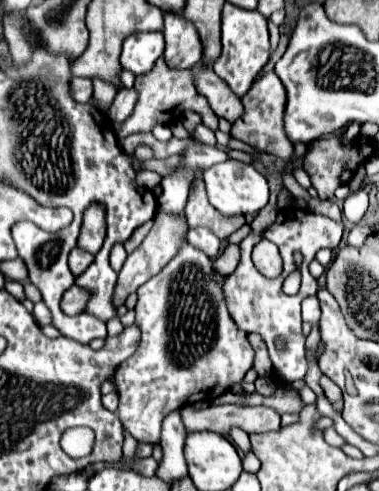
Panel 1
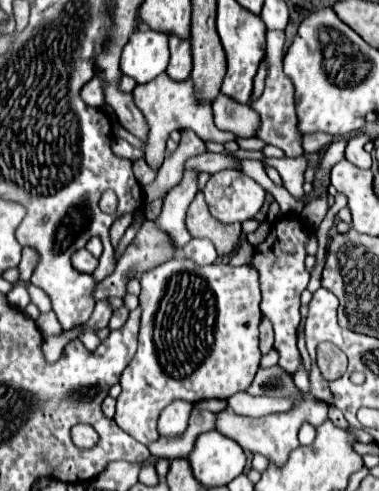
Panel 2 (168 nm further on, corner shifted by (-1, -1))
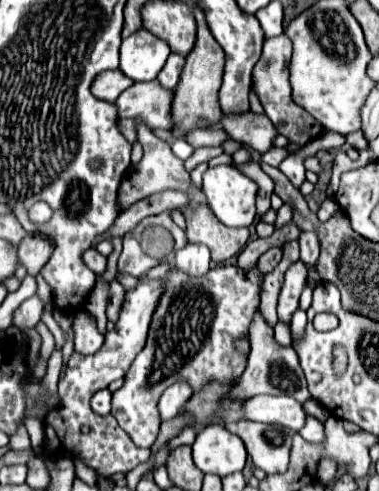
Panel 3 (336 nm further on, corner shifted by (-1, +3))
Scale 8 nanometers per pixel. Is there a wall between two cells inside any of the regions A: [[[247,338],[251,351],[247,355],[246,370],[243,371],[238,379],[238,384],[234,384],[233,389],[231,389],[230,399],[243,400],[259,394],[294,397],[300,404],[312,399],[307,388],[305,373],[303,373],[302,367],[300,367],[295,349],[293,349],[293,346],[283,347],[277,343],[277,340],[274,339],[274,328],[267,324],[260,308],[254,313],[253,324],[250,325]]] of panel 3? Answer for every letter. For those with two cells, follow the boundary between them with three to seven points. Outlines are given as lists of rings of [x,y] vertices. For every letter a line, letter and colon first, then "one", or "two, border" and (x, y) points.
A: one

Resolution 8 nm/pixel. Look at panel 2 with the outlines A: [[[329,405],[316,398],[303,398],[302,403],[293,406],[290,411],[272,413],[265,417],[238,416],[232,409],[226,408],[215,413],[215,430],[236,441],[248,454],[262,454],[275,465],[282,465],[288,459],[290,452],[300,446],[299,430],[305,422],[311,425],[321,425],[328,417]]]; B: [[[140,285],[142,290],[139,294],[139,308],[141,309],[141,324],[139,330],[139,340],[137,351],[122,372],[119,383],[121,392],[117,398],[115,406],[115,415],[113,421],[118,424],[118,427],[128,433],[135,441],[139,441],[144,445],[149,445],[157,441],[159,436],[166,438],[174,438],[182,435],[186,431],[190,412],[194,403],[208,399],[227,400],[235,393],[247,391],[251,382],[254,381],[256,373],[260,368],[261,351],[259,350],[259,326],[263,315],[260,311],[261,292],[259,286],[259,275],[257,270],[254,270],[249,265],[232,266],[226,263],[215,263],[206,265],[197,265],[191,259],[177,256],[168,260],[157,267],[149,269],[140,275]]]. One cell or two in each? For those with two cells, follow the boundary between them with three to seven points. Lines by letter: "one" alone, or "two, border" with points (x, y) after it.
A: one
B: two, border (193, 403), (184, 399), (172, 400), (159, 413), (157, 418), (156, 429), (159, 435)

